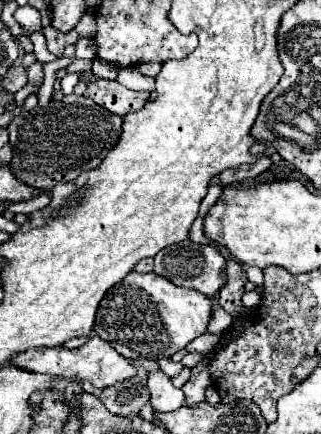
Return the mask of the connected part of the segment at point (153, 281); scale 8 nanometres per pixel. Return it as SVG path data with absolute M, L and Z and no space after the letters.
M128 273L128 277L114 285L98 307L94 331L108 341L120 355L128 359L162 359L172 357L186 347L194 337L202 335L210 323L212 303L206 295L176 287L156 273Z

